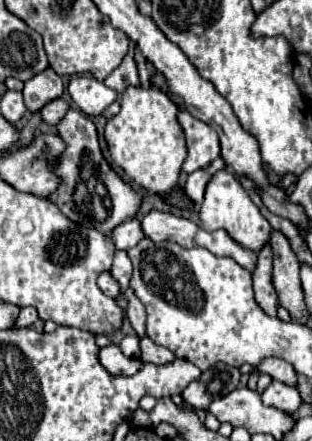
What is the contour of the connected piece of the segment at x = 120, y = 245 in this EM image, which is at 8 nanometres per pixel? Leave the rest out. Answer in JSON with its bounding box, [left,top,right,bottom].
[110,220,144,250]

